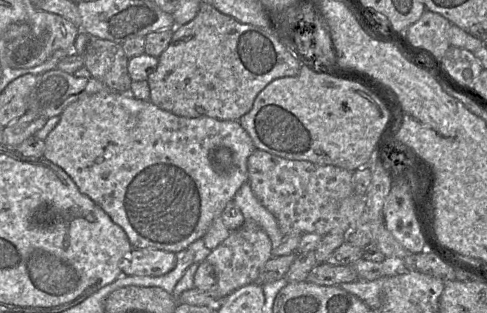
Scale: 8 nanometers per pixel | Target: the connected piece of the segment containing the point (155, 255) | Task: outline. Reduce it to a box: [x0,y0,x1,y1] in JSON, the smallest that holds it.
[120,248,176,276]

